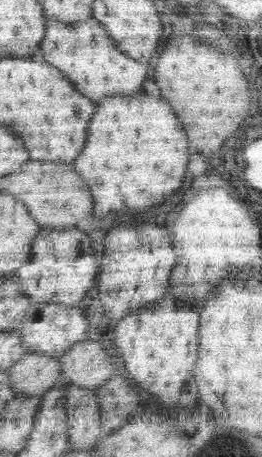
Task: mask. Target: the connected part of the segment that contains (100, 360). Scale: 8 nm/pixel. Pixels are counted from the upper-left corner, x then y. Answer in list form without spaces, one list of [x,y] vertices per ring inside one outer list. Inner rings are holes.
[[[76,342],[59,358],[64,378],[81,388],[101,386],[113,376],[109,354],[101,342]]]

